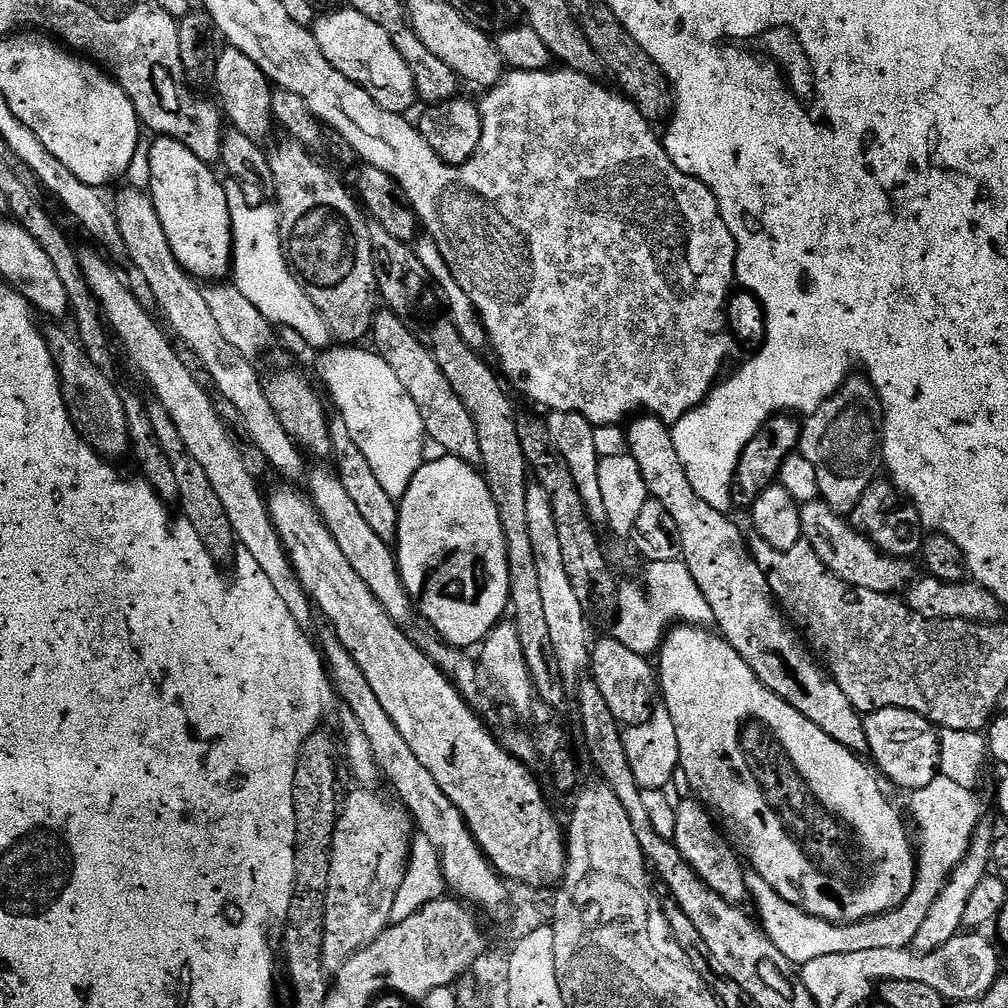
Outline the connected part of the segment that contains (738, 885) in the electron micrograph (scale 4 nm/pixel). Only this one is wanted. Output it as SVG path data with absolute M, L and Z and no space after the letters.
M681 799L676 804L674 843L682 858L686 858L686 862L695 870L698 878L702 878L702 882L706 882L706 886L710 886L714 894L740 906L744 904L743 900L749 899L748 887L744 881L746 872L745 869L740 869L741 861L737 859L737 849L733 847L729 837L723 831L720 833L716 829L715 823L717 824L717 821L713 813L701 804L699 799Z

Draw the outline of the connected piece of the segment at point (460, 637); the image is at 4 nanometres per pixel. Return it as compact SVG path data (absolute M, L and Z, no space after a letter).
M444 454L439 458L441 460L429 459L420 465L420 468L410 482L410 486L406 490L406 494L398 501L400 521L398 522L398 530L396 531L394 541L396 565L400 568L400 577L404 583L404 589L412 597L419 619L431 631L435 632L444 643L451 644L453 648L459 648L461 650L472 650L472 647L475 649L477 645L487 638L489 632L505 619L506 613L510 608L510 601L508 599L508 595L510 594L510 566L508 565L506 538L502 530L502 522L498 518L498 506L490 494L488 484L484 481L483 475L473 465L462 462L453 456Z

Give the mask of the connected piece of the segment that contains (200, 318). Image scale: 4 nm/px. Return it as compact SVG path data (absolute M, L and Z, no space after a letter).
M125 186L114 199L114 211L118 218L118 230L122 230L122 242L126 242L127 259L131 267L142 270L146 282L150 282L150 290L156 299L155 307L164 311L163 319L166 324L168 319L167 327L174 336L176 331L175 339L181 345L184 343L200 359L201 366L208 371L217 390L240 415L253 446L268 459L269 466L278 475L285 476L288 479L285 481L303 481L306 476L305 453L292 436L286 434L286 426L278 422L278 414L274 414L274 406L270 406L264 393L264 380L256 373L257 365L226 342L222 330L218 330L218 321L214 314L210 314L210 306L206 306L204 288L185 272L178 258L174 258L174 250L170 250L166 230L162 230L162 218L158 218L158 210L154 210L151 195L145 189Z

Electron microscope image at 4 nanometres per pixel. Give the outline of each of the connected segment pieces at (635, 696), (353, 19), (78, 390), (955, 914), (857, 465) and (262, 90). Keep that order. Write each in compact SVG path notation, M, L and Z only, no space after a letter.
M605 638L591 645L590 678L598 682L602 698L610 705L610 714L621 726L631 726L647 722L658 707L658 672L650 665L649 657L639 656L628 650L622 643Z
M344 6L321 15L314 25L314 35L326 62L367 90L374 103L391 112L409 111L407 108L416 100L416 88L418 92L417 73L404 61L390 34L378 22L370 22L366 14Z
M64 328L47 329L46 343L48 352L52 355L52 365L56 368L56 375L60 377L60 389L64 392L64 401L68 407L68 413L72 419L72 424L83 439L87 440L101 456L105 458L116 458L112 456L128 456L130 452L130 439L128 436L128 422L126 420L126 410L122 406L120 388L114 383L113 377L102 374L94 362L86 354L86 350L80 345L79 339L71 331Z
M977 823L972 834L972 845L968 852L958 862L958 866L948 877L946 886L934 898L922 926L918 929L918 934L912 939L911 947L915 951L923 954L938 950L938 946L946 946L950 938L961 935L964 928L964 915L966 914L966 905L970 902L970 897L974 895L974 889L977 888L978 882L982 882L984 876L989 875L990 865L992 862L992 843L994 832L988 824Z
M864 374L849 376L829 400L820 404L817 412L803 421L799 455L816 465L820 500L838 516L851 517L858 506L858 498L862 498L877 479L876 471L881 471L883 422L884 407L880 405L880 395Z
M231 46L225 47L225 49L225 52L223 49L216 58L214 92L220 95L219 107L222 109L227 123L235 131L246 134L246 138L251 140L264 142L264 139L271 134L272 128L274 129L271 106L273 85L270 83L268 75L254 61L246 58L246 54L242 54L242 50Z

